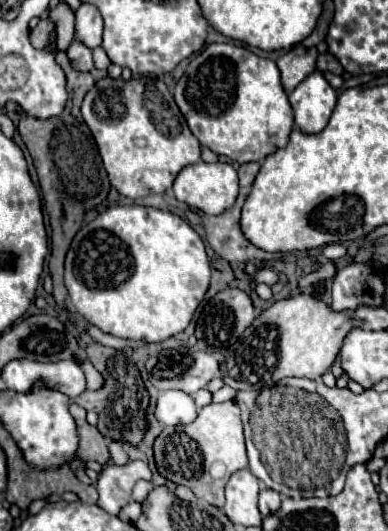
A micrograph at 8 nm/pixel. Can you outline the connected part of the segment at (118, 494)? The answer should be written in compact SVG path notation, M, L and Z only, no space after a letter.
M133 460L125 466L109 462L103 466L97 480L97 506L109 514L119 514L119 510L131 502L131 490L141 478L151 480L151 470L143 460Z

